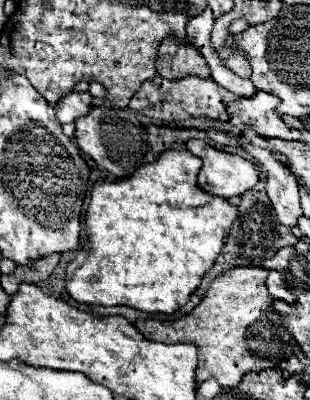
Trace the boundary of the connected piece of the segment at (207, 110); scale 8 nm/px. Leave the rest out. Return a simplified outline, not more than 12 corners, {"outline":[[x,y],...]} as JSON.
{"outline":[[200,78],[144,82],[128,108],[176,124],[228,122],[236,96]]}

